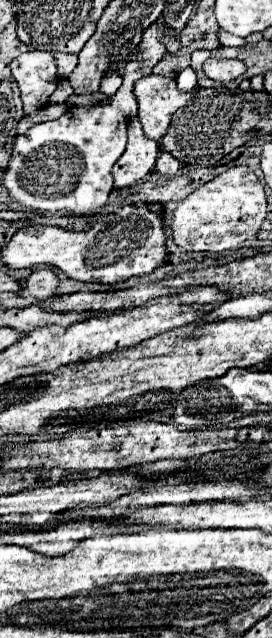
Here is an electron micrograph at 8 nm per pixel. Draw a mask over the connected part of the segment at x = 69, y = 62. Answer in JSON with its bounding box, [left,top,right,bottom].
[54,52,78,78]

